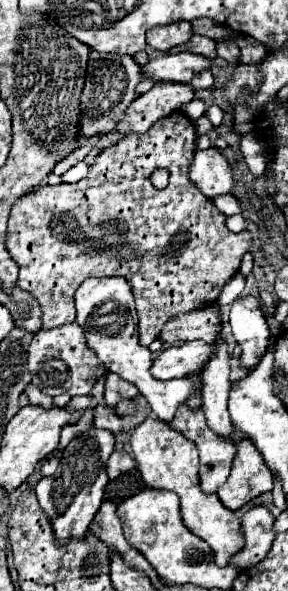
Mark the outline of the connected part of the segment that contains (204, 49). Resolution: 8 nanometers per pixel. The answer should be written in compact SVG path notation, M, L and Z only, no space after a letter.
M194 34L188 42L176 46L174 50L170 50L172 54L176 52L192 52L192 54L200 54L200 56L206 56L206 58L216 58L216 42L208 36L198 36Z

